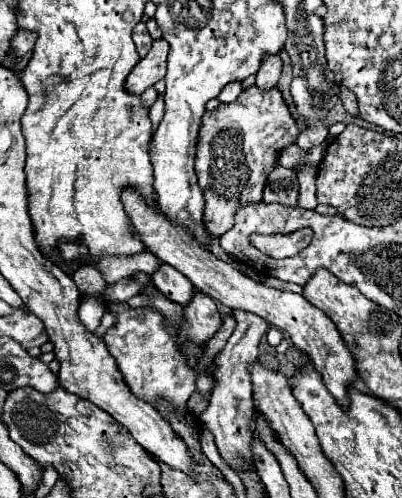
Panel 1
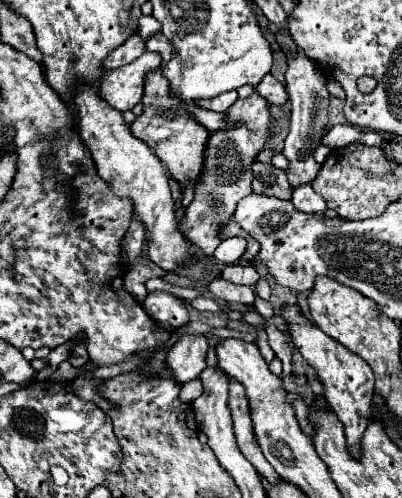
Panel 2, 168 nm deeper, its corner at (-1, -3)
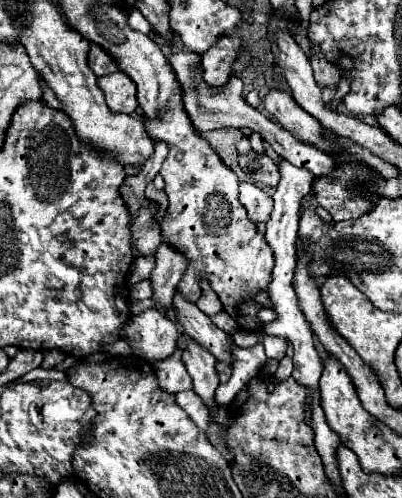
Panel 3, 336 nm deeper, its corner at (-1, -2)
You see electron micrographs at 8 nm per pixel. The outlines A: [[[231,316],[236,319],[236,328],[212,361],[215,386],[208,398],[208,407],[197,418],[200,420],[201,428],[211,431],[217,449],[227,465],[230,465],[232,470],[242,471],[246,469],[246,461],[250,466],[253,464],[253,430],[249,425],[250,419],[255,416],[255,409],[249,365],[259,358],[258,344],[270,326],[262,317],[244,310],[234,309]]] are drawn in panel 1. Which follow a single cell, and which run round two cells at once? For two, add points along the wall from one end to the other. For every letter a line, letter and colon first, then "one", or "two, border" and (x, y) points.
A: one

